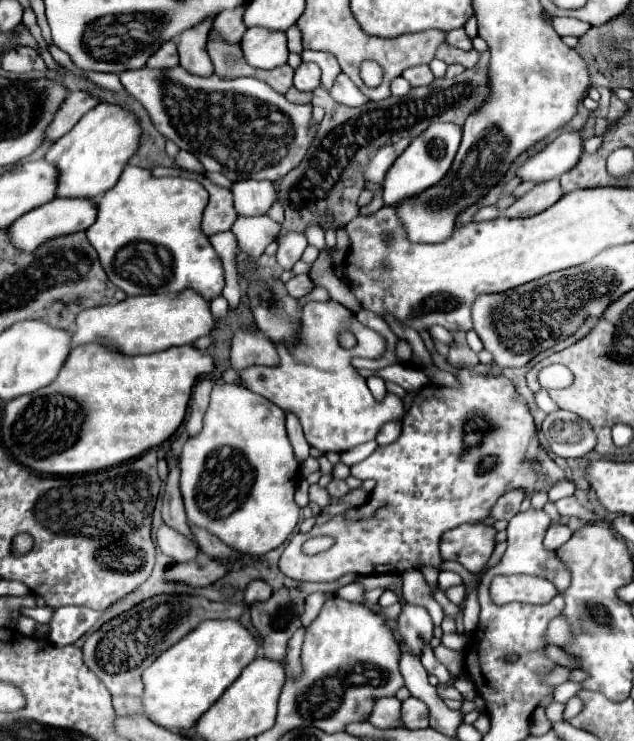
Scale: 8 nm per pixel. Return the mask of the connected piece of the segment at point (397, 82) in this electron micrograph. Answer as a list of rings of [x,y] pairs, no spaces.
[[[395,77],[395,79],[391,81],[391,93],[393,93],[395,97],[403,97],[403,95],[407,95],[409,89],[411,89],[411,85],[409,85],[403,77]]]

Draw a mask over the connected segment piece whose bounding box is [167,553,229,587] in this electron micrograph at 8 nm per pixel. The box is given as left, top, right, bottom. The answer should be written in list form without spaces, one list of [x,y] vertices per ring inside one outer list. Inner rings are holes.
[[[201,553],[197,559],[189,563],[177,563],[167,571],[167,579],[183,581],[189,585],[211,585],[219,579],[223,579],[229,573],[229,567],[209,559],[205,553]]]

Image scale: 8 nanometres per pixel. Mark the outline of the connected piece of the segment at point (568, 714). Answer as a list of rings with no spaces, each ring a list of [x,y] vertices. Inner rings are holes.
[[[571,697],[567,703],[565,703],[565,711],[563,711],[563,721],[571,721],[577,713],[581,711],[581,701],[577,697]]]

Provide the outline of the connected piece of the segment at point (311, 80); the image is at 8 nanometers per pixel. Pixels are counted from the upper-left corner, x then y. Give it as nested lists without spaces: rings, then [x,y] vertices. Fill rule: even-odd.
[[[301,63],[295,69],[295,87],[299,91],[313,91],[315,87],[319,87],[319,79],[321,69],[315,63]]]

